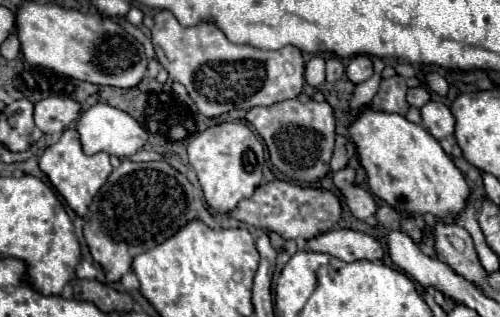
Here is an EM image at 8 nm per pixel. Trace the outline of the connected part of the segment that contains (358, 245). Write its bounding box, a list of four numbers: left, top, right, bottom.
[306,230,386,262]

